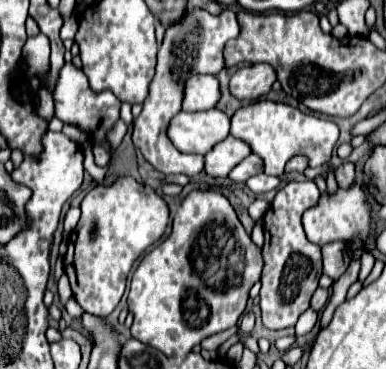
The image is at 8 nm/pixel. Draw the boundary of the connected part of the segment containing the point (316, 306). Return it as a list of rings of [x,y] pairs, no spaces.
[[[318,288],[316,292],[314,292],[314,296],[312,296],[312,310],[316,310],[316,312],[322,312],[324,310],[324,306],[326,306],[326,302],[328,302],[328,290],[326,288]]]

